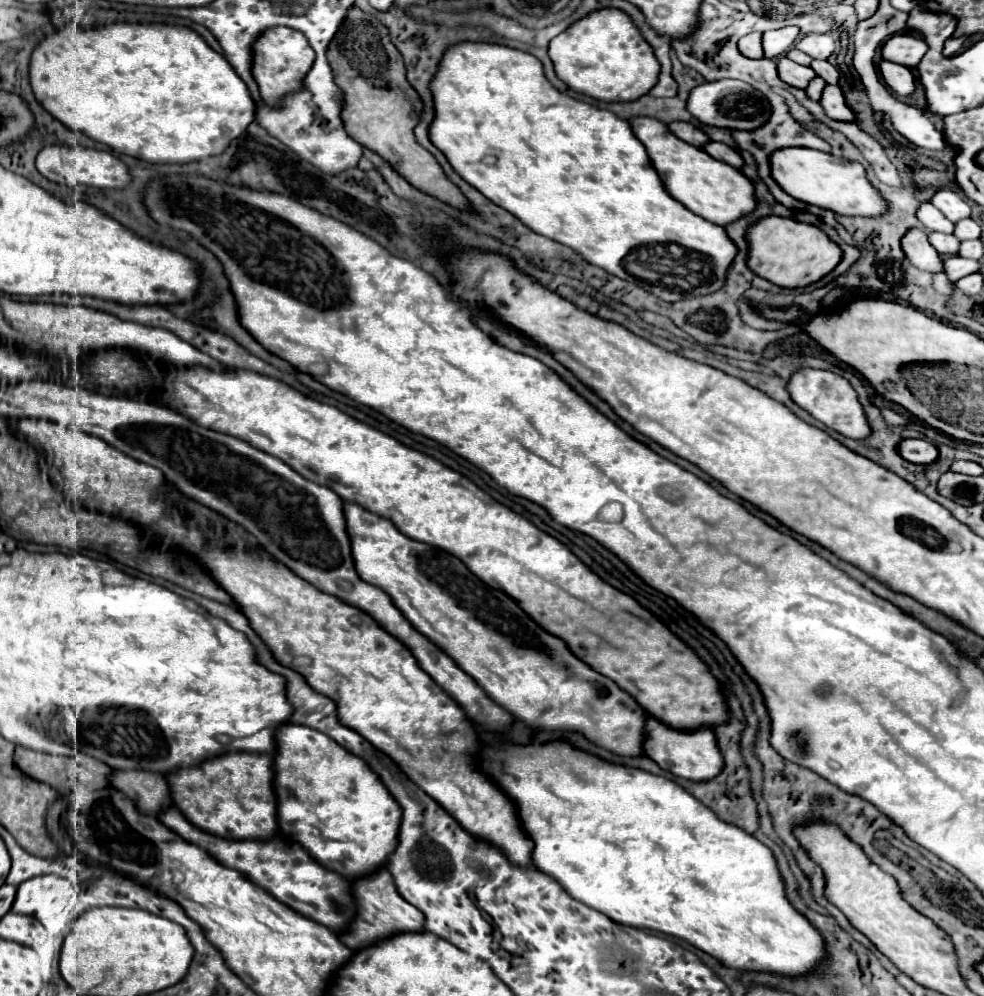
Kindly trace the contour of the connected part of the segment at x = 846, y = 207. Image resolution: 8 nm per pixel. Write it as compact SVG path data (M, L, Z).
M788 147L788 149L774 151L770 155L770 165L772 165L772 177L776 177L776 183L784 191L788 191L792 197L808 205L816 205L820 209L826 209L844 217L876 219L888 213L888 201L884 201L880 197L880 191L874 185L870 185L866 177L866 169L858 161L848 161L846 157L836 157L824 151Z

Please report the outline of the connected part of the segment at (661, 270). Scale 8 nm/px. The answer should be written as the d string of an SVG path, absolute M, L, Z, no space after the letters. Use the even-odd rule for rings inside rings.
M460 43L460 45L450 47L444 53L440 69L438 69L430 89L432 89L434 105L436 105L436 117L430 125L432 143L446 155L452 169L464 181L468 181L472 187L476 187L492 203L500 205L502 209L506 209L508 213L518 217L528 229L532 229L540 235L546 235L548 239L560 241L562 245L568 245L570 249L576 249L576 253L580 253L580 257L586 263L590 263L594 267L600 267L606 273L616 275L624 281L640 285L644 291L656 295L660 301L666 301L666 303L680 301L682 295L702 297L702 295L708 295L708 293L716 293L716 289L724 287L726 271L728 271L728 267L732 265L732 261L736 257L736 245L724 233L724 227L714 225L714 223L694 215L680 201L676 201L674 197L668 195L662 181L658 179L658 173L656 173L644 145L632 133L630 123L618 119L610 111L594 109L592 105L580 103L580 101L572 99L570 95L564 95L558 89L554 89L552 83L544 77L542 63L534 55L518 51L518 49L510 49L510 47L504 47L504 45L492 45L492 43Z

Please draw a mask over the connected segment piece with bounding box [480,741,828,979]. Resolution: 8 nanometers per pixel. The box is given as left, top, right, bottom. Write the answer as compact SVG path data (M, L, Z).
M556 741L548 745L530 745L530 747L518 747L518 745L486 745L482 757L482 767L486 773L496 779L500 789L514 797L514 803L520 811L520 821L526 831L526 835L534 841L534 853L532 859L536 863L536 869L554 877L570 897L582 901L584 905L608 915L612 921L630 925L630 927L640 927L640 929L652 929L660 931L666 935L674 935L678 939L688 941L690 945L698 947L700 951L708 953L716 961L720 961L728 969L736 971L762 971L762 973L774 973L782 975L788 979L798 979L798 977L808 977L810 973L818 971L822 963L828 957L828 951L824 947L824 937L822 933L788 901L786 897L786 883L784 877L780 875L778 863L774 853L756 837L750 833L744 833L744 829L736 825L728 825L720 821L708 807L704 807L700 801L696 801L690 793L686 793L680 785L666 777L656 777L640 769L630 769L622 765L612 765L604 763L592 755L586 755L578 749L574 749L568 743Z

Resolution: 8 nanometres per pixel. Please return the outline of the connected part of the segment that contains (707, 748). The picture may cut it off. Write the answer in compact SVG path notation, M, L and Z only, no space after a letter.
M648 717L648 745L644 745L644 751L664 771L688 781L708 781L716 777L716 773L720 773L720 769L724 767L724 759L720 755L712 729L698 729L692 733L676 731L654 717Z

